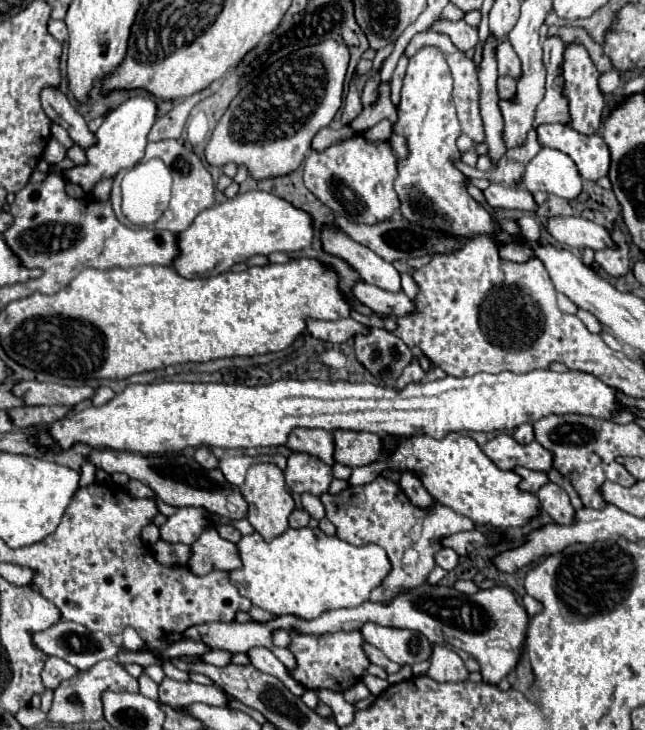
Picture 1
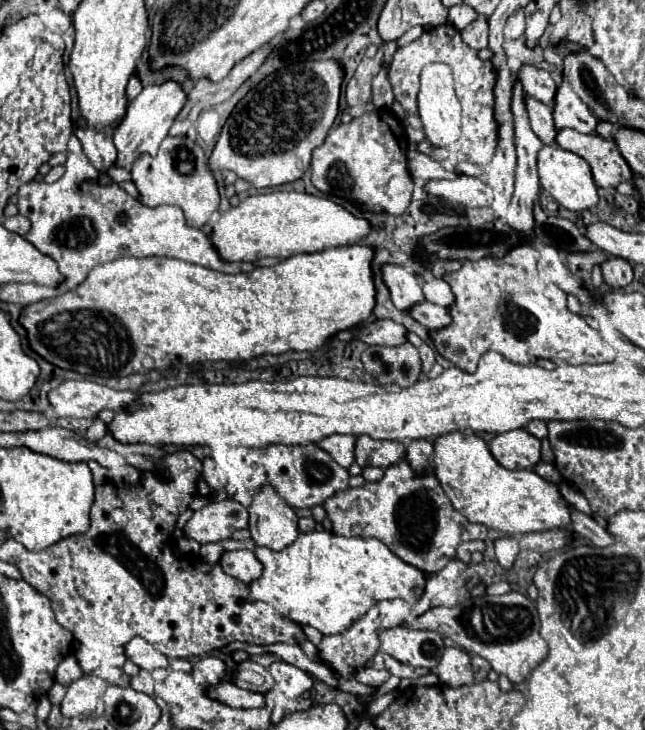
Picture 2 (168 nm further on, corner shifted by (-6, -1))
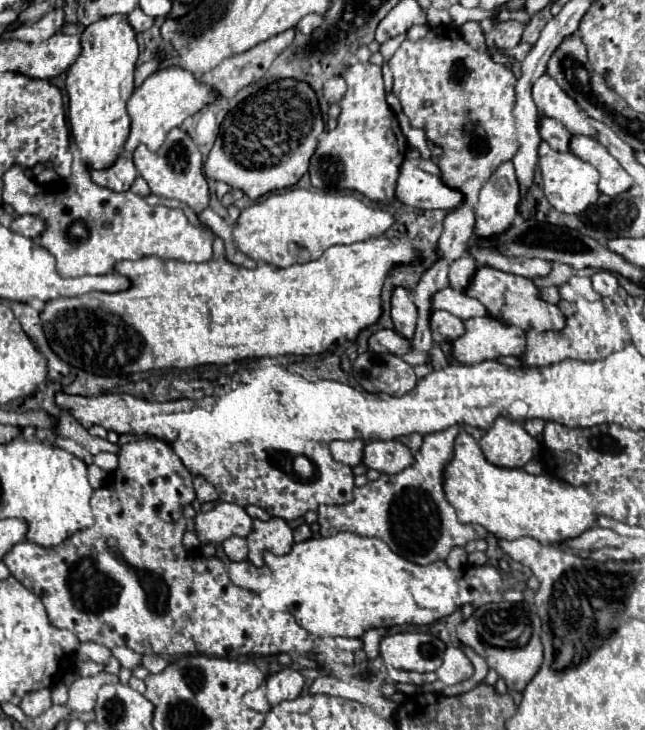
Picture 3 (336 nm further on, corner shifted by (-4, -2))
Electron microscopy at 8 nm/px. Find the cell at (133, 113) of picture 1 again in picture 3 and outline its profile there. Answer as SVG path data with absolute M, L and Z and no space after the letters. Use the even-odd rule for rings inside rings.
M176 65L158 69L142 85L138 85L132 97L128 99L132 129L124 149L132 153L140 143L144 143L150 151L158 151L158 147L162 147L164 137L168 135L170 129L180 127L188 115L198 113L202 107L214 103L216 99L220 99L220 93L214 87L198 81L190 71Z

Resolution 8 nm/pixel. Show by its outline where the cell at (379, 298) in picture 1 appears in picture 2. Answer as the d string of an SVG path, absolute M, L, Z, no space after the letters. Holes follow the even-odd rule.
M426 300L422 302L416 302L408 308L408 314L420 322L422 326L426 328L442 328L450 322L450 314L448 314L448 308L442 308L442 306L436 306L436 304L430 304Z

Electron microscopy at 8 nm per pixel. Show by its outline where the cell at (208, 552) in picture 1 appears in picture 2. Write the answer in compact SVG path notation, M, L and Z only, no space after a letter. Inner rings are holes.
M226 550L220 558L220 566L226 574L232 574L246 584L262 574L262 566L250 550Z

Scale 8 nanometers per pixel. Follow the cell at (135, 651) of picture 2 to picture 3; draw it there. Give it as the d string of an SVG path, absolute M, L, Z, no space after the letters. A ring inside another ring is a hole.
M114 647L112 655L118 659L118 663L126 669L134 669L142 663L142 655L138 655L136 651L130 651L128 647Z

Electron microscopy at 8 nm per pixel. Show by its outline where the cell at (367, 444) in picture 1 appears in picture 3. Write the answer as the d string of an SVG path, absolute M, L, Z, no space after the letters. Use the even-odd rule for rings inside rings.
M374 441L364 449L364 465L380 473L396 475L414 463L412 451L400 441Z

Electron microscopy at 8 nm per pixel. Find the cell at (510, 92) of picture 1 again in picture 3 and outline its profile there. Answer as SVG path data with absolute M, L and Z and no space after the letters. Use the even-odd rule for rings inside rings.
M542 119L542 125L540 125L540 137L544 141L548 141L548 145L560 153L568 153L570 151L570 134L562 123L554 121L554 119Z

